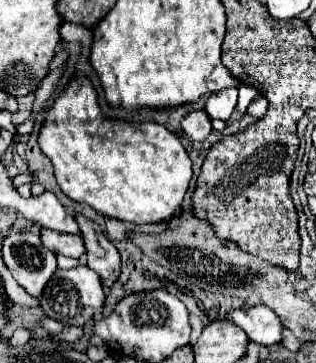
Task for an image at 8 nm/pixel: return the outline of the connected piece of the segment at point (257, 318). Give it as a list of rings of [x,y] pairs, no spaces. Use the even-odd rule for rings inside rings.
[[[266,306],[234,308],[226,314],[226,318],[232,324],[240,326],[252,342],[258,342],[262,346],[274,346],[282,340],[284,326],[278,320],[278,316]]]

